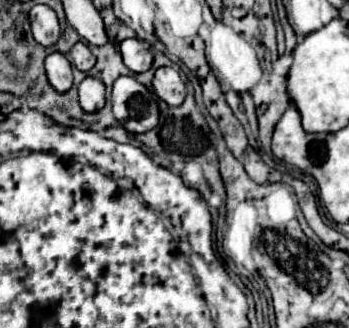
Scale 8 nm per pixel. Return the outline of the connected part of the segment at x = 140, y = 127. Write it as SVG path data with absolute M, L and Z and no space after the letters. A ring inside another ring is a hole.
M119 76L111 92L113 116L127 132L139 134L153 130L159 122L159 108L155 94L149 92L131 76Z

